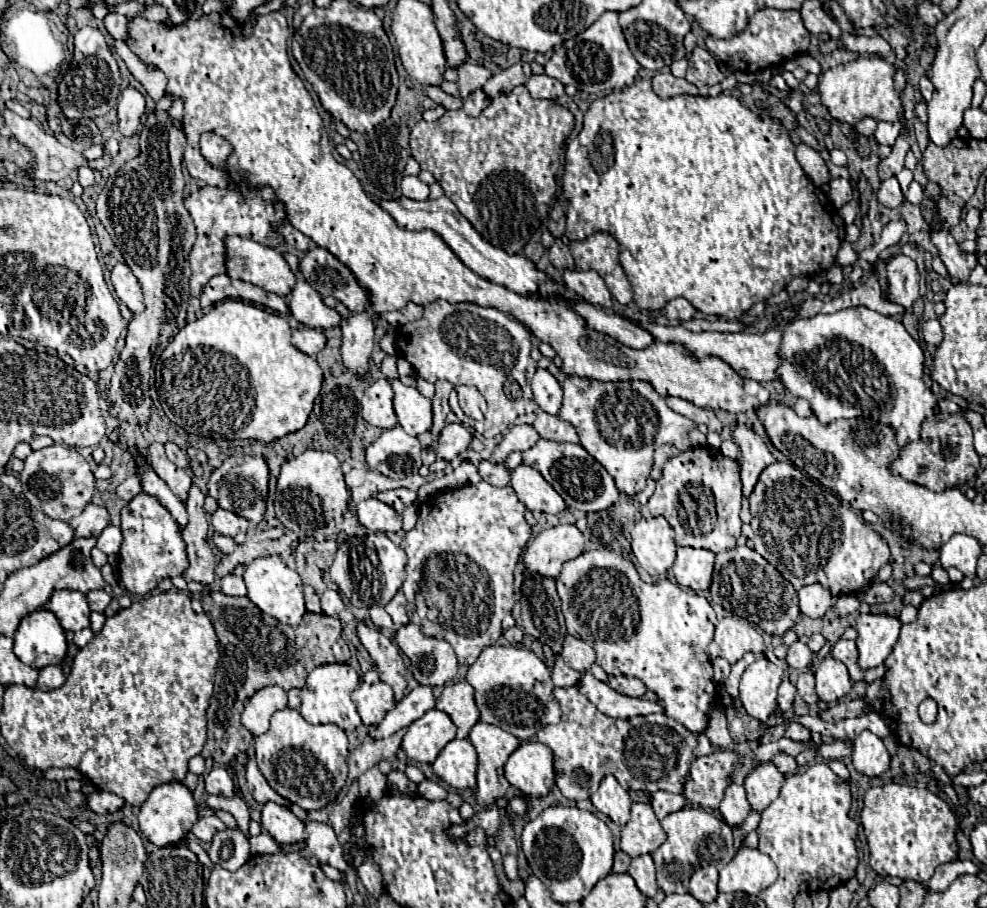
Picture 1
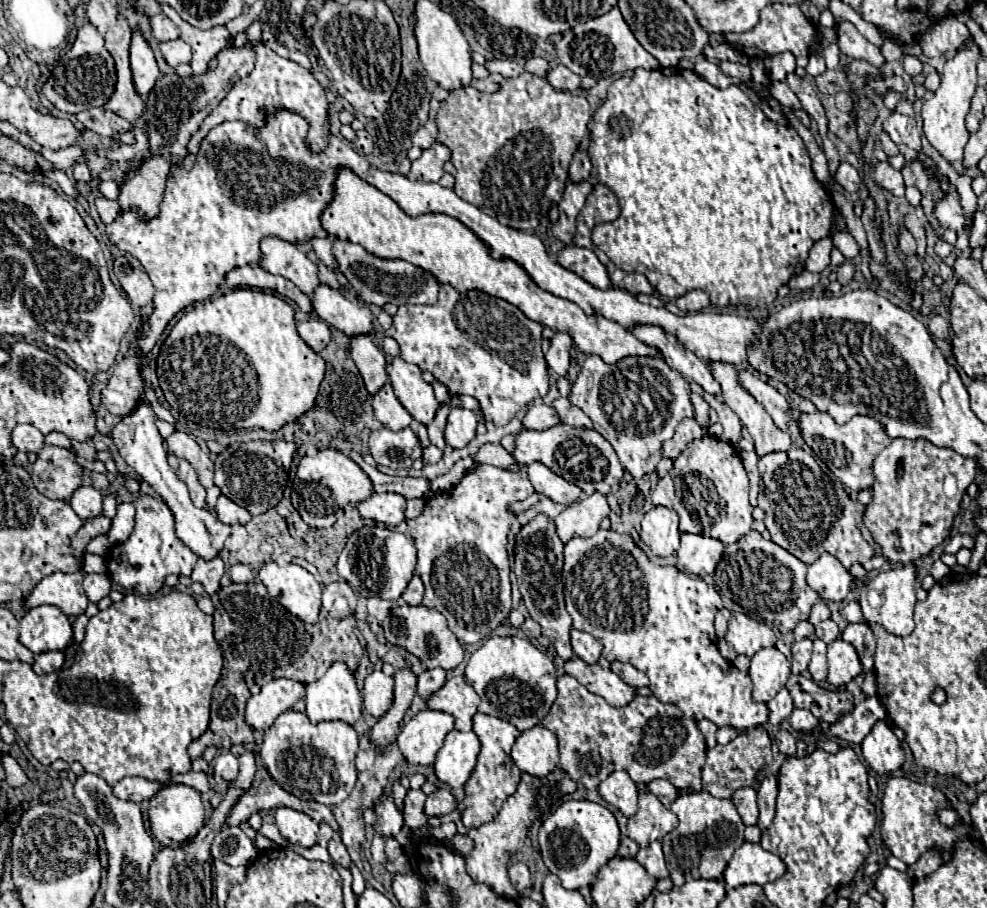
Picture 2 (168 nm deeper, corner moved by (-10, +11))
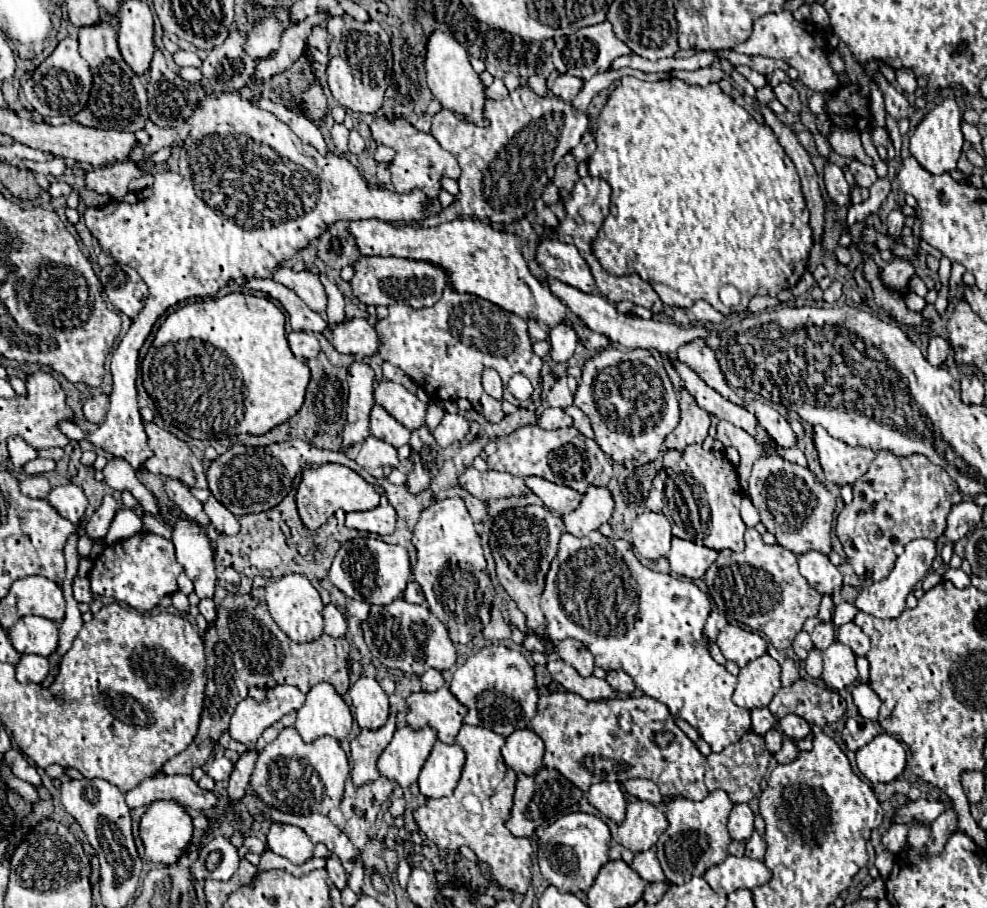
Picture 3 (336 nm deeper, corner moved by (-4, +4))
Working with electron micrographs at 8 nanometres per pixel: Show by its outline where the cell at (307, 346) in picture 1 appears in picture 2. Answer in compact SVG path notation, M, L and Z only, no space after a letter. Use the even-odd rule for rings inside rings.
M310 318L298 324L298 334L314 352L320 352L330 342L330 330L320 318Z

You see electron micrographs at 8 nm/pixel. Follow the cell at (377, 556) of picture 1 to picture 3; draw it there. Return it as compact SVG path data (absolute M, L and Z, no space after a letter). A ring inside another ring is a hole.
M356 537L346 541L330 567L330 581L350 599L362 599L370 605L390 605L398 599L412 579L408 551L400 545L388 545L376 537Z

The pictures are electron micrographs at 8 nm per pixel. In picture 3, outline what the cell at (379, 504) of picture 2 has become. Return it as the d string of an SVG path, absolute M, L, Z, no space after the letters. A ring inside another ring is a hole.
M386 497L380 499L380 505L370 511L356 511L346 513L346 527L354 527L358 531L378 533L378 535L390 535L396 527L396 511L388 503Z

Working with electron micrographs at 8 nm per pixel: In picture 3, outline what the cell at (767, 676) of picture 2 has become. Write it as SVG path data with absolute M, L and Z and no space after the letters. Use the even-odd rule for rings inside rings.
M768 653L750 661L738 673L734 703L744 709L766 707L780 689L780 665Z

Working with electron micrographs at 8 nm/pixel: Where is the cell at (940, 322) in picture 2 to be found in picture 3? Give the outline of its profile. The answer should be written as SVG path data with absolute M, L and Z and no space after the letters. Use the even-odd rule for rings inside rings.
M932 335L932 337L928 339L928 355L926 355L926 359L928 359L930 365L936 365L936 367L938 367L938 365L942 365L942 363L946 361L948 351L950 351L948 341L942 339L942 337Z

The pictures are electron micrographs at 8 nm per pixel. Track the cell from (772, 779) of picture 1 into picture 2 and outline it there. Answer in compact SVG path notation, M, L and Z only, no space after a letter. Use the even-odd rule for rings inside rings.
M776 776L764 778L760 788L758 788L758 808L760 808L760 818L758 818L758 828L764 832L774 818L774 806L776 806L776 794L778 794L778 784Z

